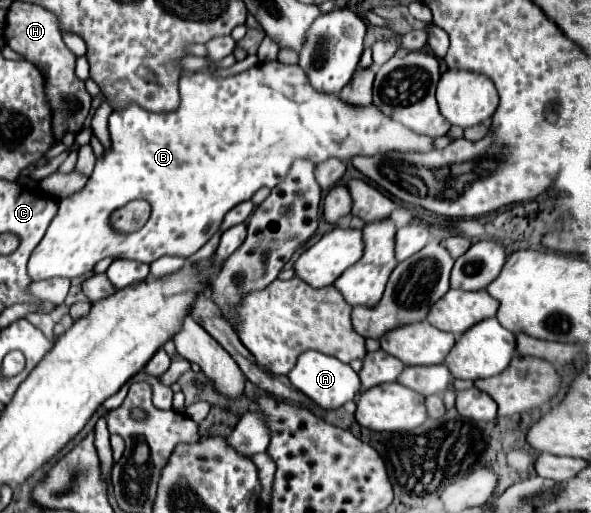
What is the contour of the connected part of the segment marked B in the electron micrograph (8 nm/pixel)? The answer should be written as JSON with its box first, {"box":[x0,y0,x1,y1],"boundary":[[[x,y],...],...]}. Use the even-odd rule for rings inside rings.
{"box":[28,36,450,280],"boundary":[[[230,36],[212,38],[206,42],[206,50],[208,64],[190,76],[182,76],[178,82],[178,110],[150,112],[138,104],[128,104],[112,112],[108,124],[112,144],[96,160],[92,180],[88,180],[88,184],[72,198],[60,200],[54,222],[28,260],[30,278],[46,280],[56,276],[86,276],[104,258],[136,260],[144,264],[152,264],[166,254],[188,258],[216,234],[228,210],[244,200],[250,200],[254,192],[264,186],[272,190],[282,184],[294,160],[310,160],[314,166],[318,166],[328,158],[350,160],[356,154],[378,154],[386,150],[426,152],[432,148],[442,148],[450,142],[448,136],[418,136],[384,114],[378,114],[374,106],[366,106],[366,110],[354,110],[354,106],[342,106],[338,96],[326,98],[326,94],[318,94],[310,86],[300,66],[268,62],[234,76],[214,76],[218,62],[234,50],[234,40]],[[136,198],[142,198],[152,206],[150,220],[138,232],[122,234],[114,230],[110,226],[110,214]]]}

